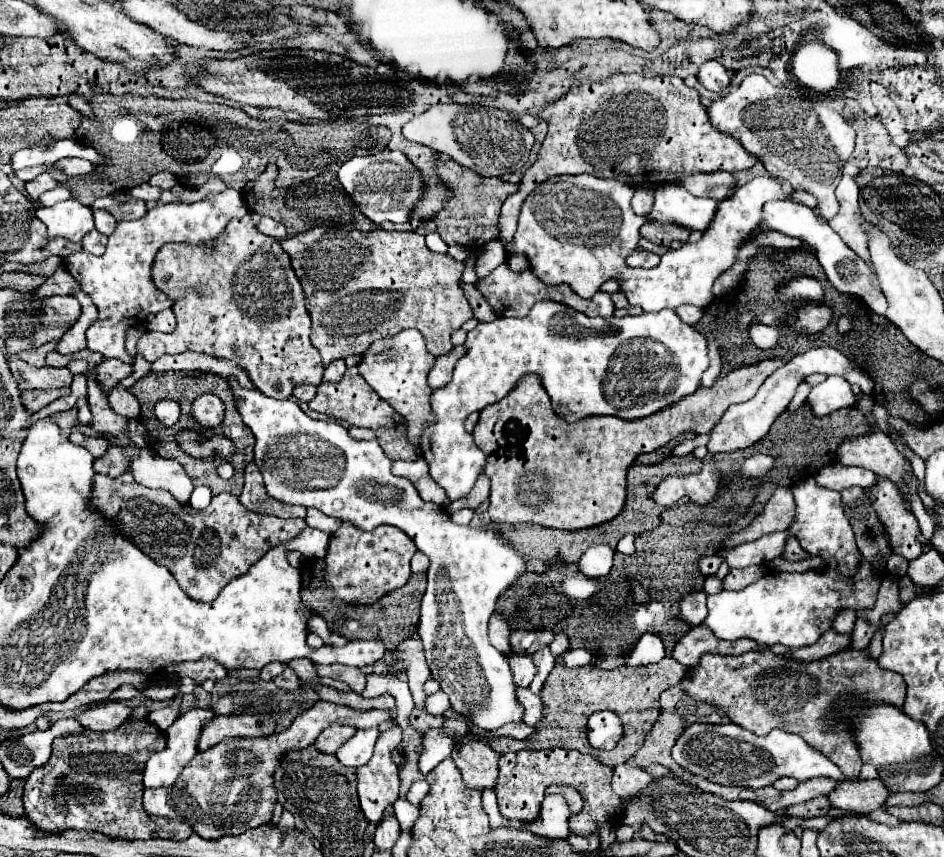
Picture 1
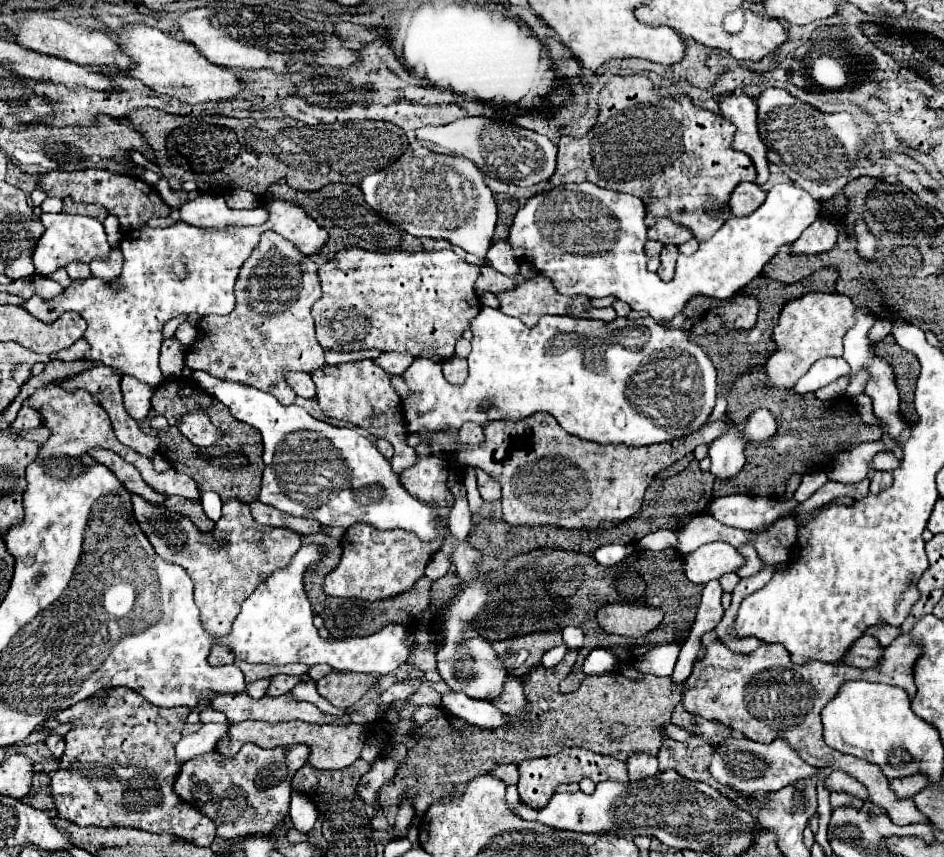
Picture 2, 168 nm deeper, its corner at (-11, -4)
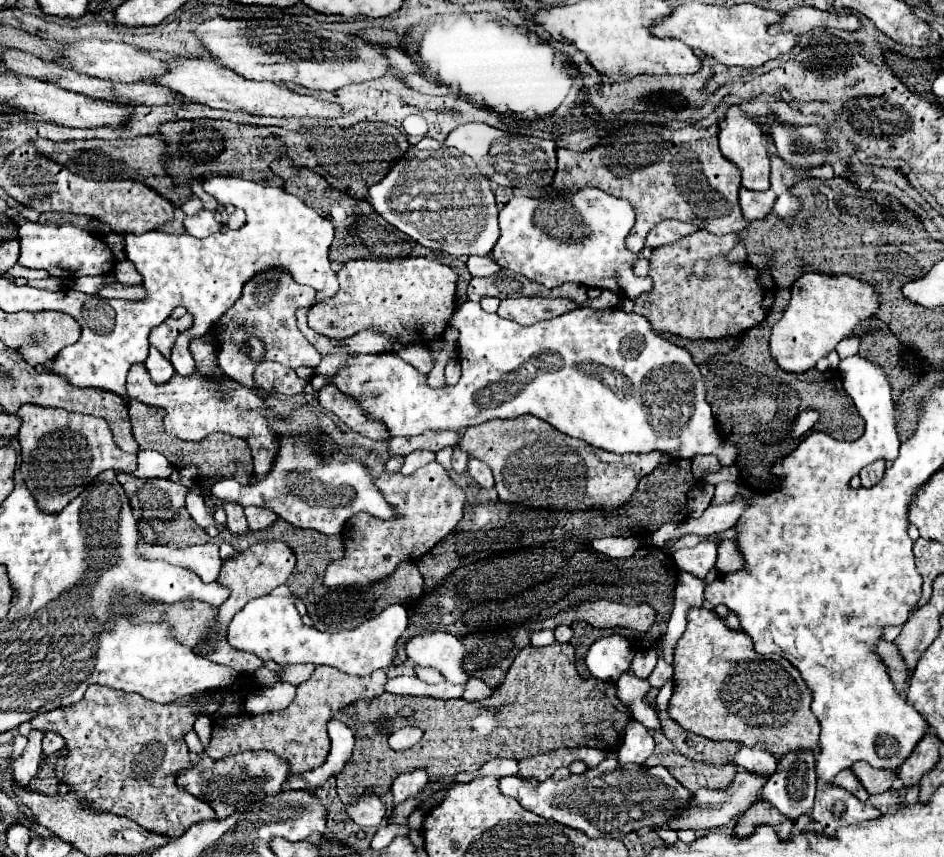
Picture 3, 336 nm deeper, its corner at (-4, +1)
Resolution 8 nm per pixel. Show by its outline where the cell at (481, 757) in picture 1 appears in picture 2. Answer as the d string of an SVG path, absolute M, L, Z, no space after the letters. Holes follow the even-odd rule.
M498 764L490 770L490 776L500 778L504 784L516 784L518 782L518 770L514 764Z

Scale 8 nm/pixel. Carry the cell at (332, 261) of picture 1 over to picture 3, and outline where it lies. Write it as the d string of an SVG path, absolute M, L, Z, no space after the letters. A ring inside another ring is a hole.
M407 257L407 259L391 259L391 261L371 261L371 259L357 259L343 265L337 273L339 277L339 291L333 299L325 303L317 303L309 309L309 327L329 339L347 339L361 329L373 327L381 329L385 335L393 339L393 351L399 351L407 345L423 345L427 347L433 339L441 339L445 327L449 325L449 317L455 311L455 283L457 273L441 265L437 261L425 257Z

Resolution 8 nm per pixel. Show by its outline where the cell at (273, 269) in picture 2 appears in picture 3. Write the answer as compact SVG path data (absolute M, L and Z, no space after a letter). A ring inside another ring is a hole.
M273 269L273 271L265 271L265 273L259 273L257 277L253 277L243 287L241 299L211 327L211 333L217 341L217 365L219 365L219 369L227 377L251 387L263 399L267 399L269 393L255 387L255 383L253 383L253 369L261 359L277 361L277 363L291 367L291 369L301 367L301 365L315 369L321 361L321 355L301 335L301 331L297 329L297 323L295 323L295 311L299 307L311 307L313 303L315 303L313 289L307 285L295 283L291 279L291 275L285 271ZM251 335L259 337L265 343L267 351L261 359L251 359L249 355L241 353L241 347L245 345L247 337L251 337Z

